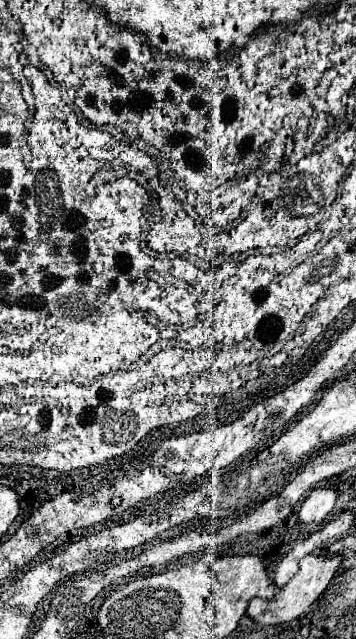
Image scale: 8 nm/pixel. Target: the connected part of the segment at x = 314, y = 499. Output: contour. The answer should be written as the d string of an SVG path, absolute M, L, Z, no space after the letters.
M313 489L299 509L299 519L303 523L321 523L335 507L335 491L331 489Z

